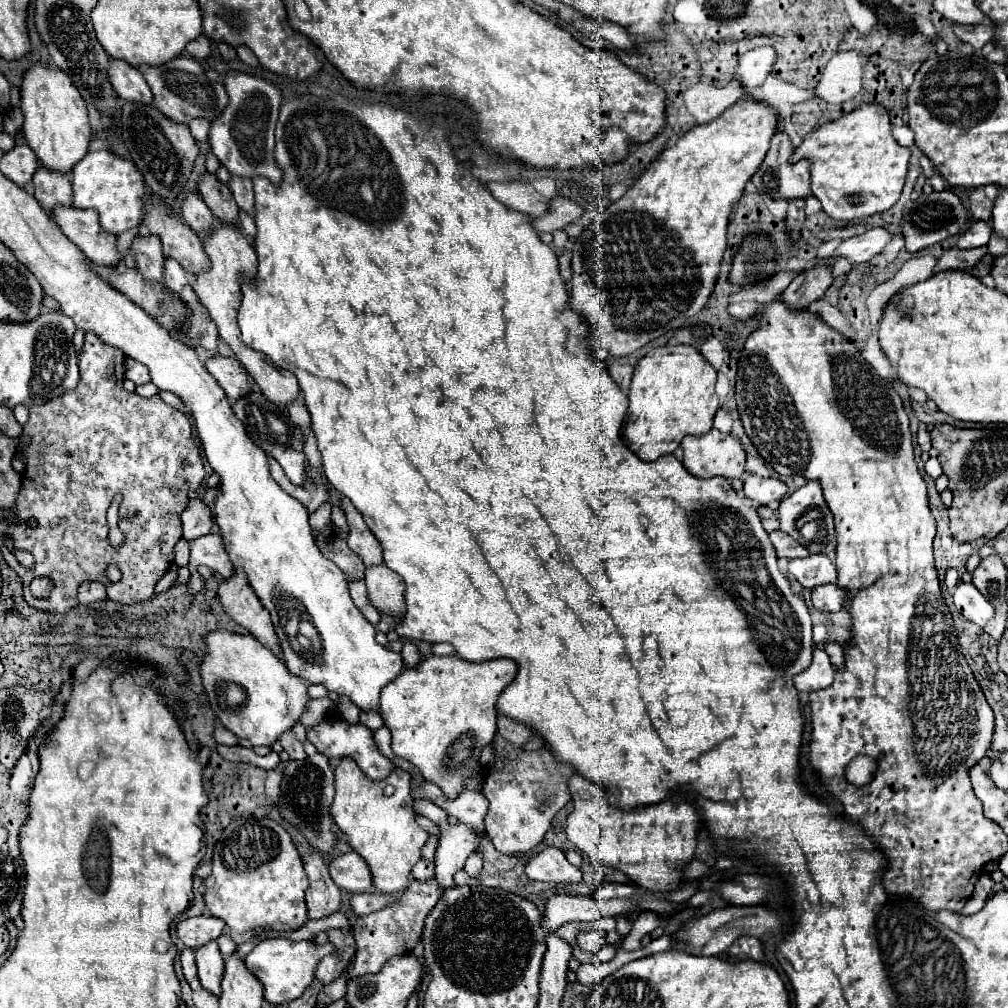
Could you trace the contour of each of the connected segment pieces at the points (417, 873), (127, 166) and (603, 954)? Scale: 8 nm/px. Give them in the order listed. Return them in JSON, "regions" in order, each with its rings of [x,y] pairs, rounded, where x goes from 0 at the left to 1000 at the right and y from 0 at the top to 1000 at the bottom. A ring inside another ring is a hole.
{"regions":[[[[417,852],[413,858],[411,858],[411,866],[409,866],[415,874],[419,876],[425,876],[431,872],[431,858],[429,856],[423,856],[421,852]]],[[[87,150],[83,158],[71,166],[71,203],[99,211],[99,225],[107,231],[119,233],[137,225],[141,217],[143,191],[143,180],[133,162],[123,156],[115,156],[109,150]]],[[[601,938],[601,939],[597,939],[593,945],[585,947],[583,953],[585,953],[585,955],[601,955],[601,953],[605,953],[609,947],[611,947],[611,939]]]]}

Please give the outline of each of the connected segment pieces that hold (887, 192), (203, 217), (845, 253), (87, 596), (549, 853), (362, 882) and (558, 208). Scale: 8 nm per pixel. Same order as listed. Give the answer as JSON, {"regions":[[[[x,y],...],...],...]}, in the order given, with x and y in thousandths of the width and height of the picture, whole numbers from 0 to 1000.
{"regions":[[[[855,104],[839,114],[835,114],[829,120],[817,122],[812,130],[802,134],[794,146],[790,146],[786,158],[804,158],[806,160],[806,193],[813,197],[815,207],[825,215],[825,217],[835,217],[835,219],[845,219],[845,217],[859,217],[869,211],[875,211],[883,207],[897,186],[899,180],[899,170],[901,170],[901,158],[903,158],[903,148],[893,146],[889,138],[883,132],[883,116],[881,110],[871,104]]],[[[190,189],[183,195],[181,217],[198,233],[212,223],[212,213],[210,213],[208,205],[200,199],[200,195],[194,189]]],[[[865,225],[855,233],[843,235],[833,241],[833,245],[825,251],[827,257],[837,255],[843,261],[857,261],[863,259],[867,253],[875,251],[875,247],[887,239],[889,233],[885,233],[879,225]]],[[[85,576],[85,578],[79,578],[77,582],[77,594],[81,600],[87,600],[87,598],[93,598],[97,594],[105,594],[105,582],[97,576]]],[[[540,840],[534,848],[530,848],[522,858],[522,868],[530,874],[563,874],[573,876],[577,866],[573,860],[565,858],[560,844],[554,840]]],[[[351,844],[329,852],[327,870],[337,882],[345,886],[369,886],[371,884],[367,860],[363,860],[363,854]]],[[[550,195],[544,211],[540,215],[532,217],[530,225],[534,231],[538,231],[538,229],[548,231],[552,227],[560,227],[563,221],[577,215],[577,211],[579,211],[579,205],[571,203],[571,199],[562,197],[562,195]]]]}

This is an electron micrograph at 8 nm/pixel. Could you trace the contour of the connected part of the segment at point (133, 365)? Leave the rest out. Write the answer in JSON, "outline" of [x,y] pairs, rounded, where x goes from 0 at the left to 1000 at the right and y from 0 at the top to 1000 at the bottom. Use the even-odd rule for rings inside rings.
{"outline":[[[127,356],[125,358],[125,376],[133,378],[135,382],[145,382],[149,380],[149,372],[145,368],[145,364],[133,356]]]}

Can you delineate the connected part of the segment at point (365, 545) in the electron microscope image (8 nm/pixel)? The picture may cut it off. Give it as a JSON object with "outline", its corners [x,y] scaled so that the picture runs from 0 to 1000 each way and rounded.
{"outline":[[[339,493],[337,503],[341,505],[343,517],[345,517],[345,523],[347,523],[345,543],[359,553],[363,563],[379,559],[379,543],[377,543],[375,535],[369,531],[369,527],[363,523],[363,519],[361,519],[359,511],[355,509],[355,505],[343,493]]]}

